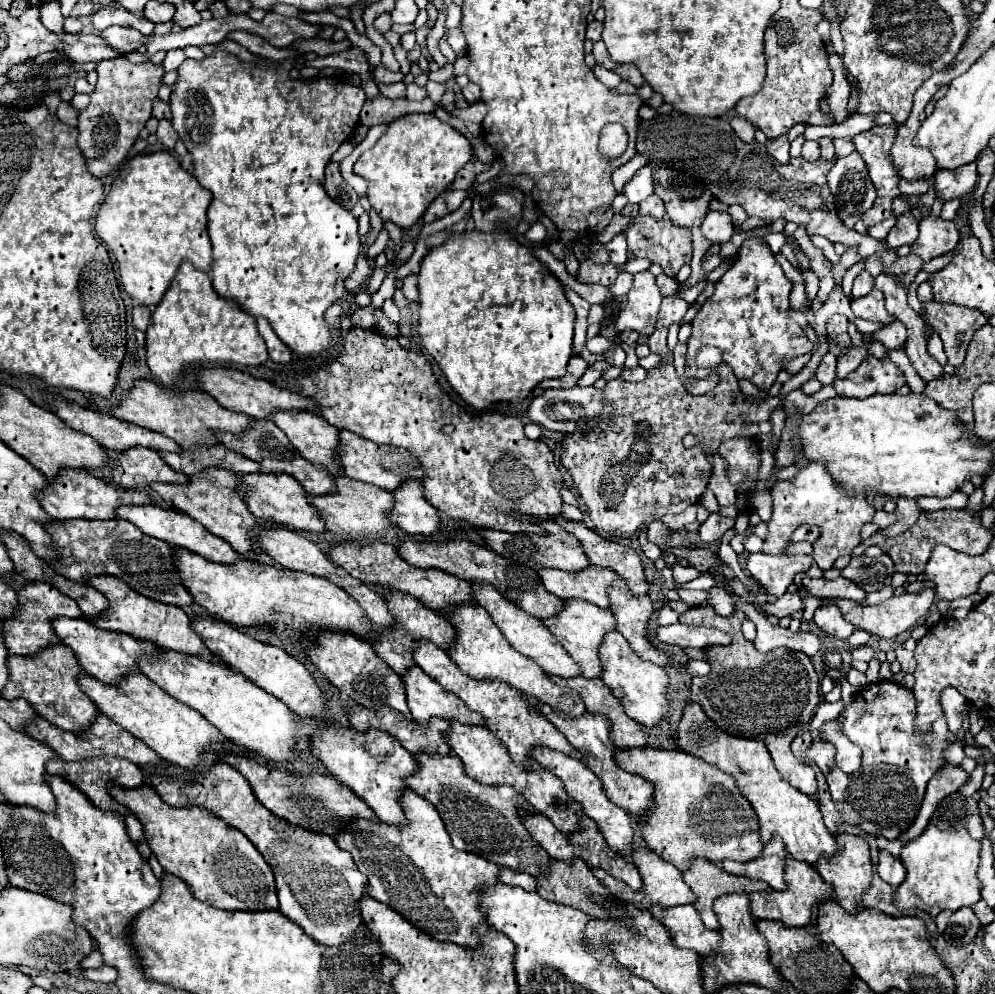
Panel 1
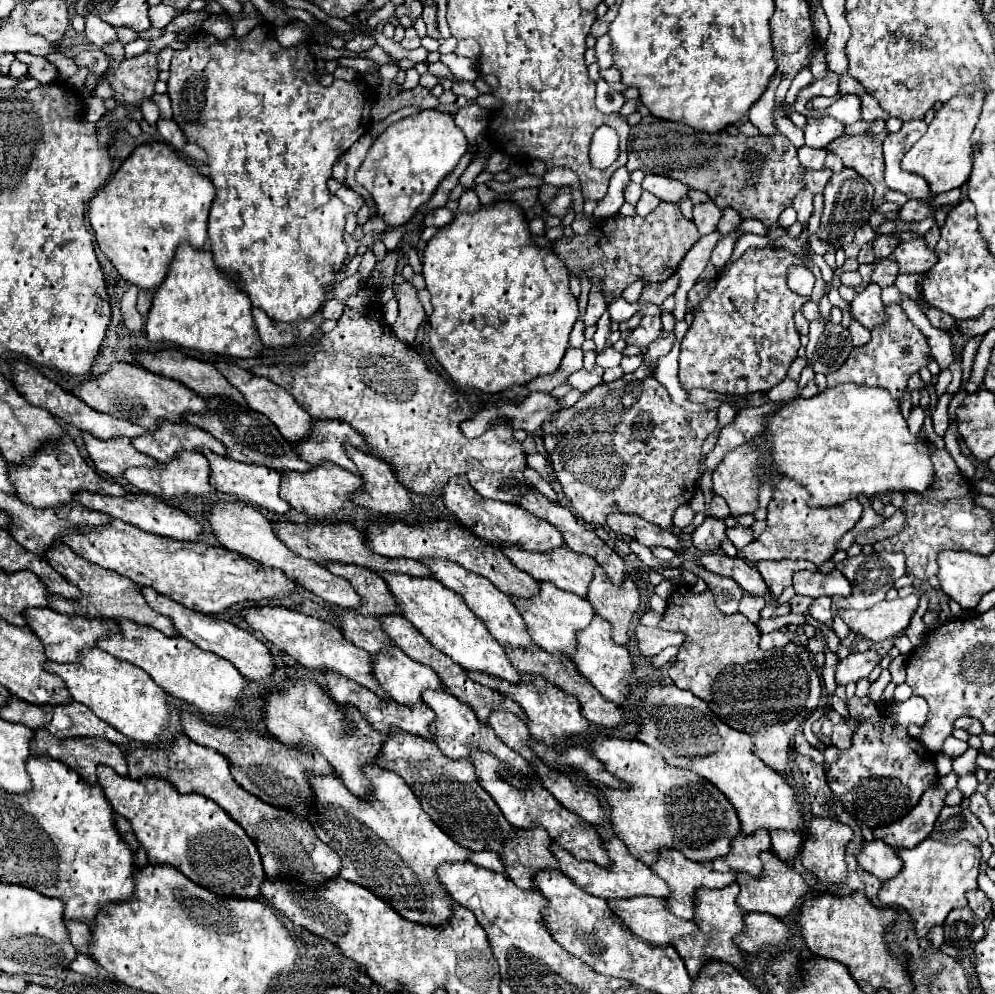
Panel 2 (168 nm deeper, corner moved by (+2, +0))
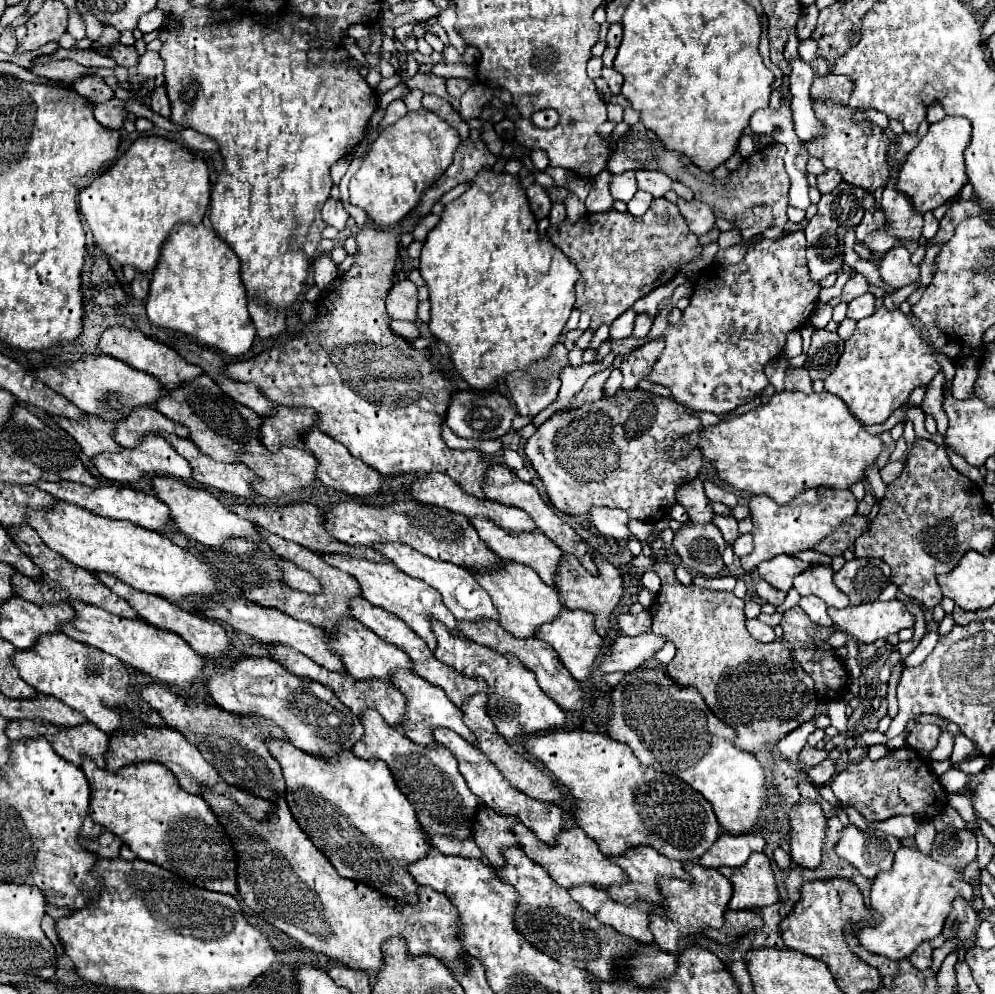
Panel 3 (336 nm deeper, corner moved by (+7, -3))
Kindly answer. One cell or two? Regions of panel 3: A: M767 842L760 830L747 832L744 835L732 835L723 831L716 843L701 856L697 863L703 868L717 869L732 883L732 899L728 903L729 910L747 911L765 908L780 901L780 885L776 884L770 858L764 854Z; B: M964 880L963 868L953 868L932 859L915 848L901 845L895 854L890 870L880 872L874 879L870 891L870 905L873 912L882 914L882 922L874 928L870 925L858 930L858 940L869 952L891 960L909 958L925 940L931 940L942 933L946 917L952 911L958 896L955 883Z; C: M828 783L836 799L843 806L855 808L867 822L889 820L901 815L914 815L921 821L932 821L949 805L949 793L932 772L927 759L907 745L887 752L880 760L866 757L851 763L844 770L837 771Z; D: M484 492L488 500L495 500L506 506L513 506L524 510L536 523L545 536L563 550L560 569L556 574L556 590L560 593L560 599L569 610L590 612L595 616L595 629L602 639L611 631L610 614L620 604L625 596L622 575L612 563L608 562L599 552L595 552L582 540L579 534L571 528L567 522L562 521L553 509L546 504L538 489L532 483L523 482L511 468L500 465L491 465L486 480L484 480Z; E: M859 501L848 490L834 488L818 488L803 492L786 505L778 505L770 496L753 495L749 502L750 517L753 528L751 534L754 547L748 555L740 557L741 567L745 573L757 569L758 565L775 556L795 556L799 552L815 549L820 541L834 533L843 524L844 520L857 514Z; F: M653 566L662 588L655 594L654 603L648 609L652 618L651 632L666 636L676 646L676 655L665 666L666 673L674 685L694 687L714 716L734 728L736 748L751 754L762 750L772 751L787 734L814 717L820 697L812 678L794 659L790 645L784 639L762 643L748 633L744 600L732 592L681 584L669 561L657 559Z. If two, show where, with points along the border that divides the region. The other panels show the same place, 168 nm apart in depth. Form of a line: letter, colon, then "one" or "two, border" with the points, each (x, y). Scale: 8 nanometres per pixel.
A: two, border (763, 852), (755, 851), (740, 867), (722, 865), (716, 868)
B: one
C: one
D: two, border (593, 550), (592, 557), (598, 570), (595, 574), (590, 572), (572, 554), (563, 553)
E: one
F: one

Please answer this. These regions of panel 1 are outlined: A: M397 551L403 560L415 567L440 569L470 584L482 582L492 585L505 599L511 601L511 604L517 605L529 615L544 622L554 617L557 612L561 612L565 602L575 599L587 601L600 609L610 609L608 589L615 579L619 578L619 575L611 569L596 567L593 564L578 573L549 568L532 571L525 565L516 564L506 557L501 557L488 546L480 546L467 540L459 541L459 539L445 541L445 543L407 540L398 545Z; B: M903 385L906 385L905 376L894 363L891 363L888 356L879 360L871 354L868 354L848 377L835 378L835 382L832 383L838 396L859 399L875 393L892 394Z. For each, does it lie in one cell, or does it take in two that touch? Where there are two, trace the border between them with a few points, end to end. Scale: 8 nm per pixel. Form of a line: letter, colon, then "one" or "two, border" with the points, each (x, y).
A: two, border (538, 571), (537, 575), (544, 588), (566, 601)
B: one

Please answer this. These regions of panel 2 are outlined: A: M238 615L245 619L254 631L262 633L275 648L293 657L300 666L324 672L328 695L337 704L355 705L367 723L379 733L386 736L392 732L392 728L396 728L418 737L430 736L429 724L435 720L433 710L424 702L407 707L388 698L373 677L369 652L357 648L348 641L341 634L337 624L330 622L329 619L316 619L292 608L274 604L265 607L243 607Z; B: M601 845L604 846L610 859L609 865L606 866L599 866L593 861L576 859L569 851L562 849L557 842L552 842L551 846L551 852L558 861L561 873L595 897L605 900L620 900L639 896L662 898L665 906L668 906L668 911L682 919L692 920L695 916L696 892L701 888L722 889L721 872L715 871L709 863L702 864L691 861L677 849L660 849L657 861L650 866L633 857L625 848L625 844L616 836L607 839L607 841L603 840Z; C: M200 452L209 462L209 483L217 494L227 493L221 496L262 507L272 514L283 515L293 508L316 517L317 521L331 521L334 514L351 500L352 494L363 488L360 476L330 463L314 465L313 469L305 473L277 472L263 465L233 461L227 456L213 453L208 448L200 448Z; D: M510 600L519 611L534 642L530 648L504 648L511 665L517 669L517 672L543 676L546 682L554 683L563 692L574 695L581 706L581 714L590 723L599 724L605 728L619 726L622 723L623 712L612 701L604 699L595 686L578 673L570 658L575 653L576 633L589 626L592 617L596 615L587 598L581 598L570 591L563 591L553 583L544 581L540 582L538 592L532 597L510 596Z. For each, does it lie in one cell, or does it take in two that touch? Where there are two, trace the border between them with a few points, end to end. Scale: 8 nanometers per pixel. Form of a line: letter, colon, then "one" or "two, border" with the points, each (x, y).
A: two, border (324, 672), (326, 670), (336, 671), (365, 686), (378, 696), (388, 698)
B: two, border (650, 866), (668, 887), (668, 894), (662, 898)
C: two, border (281, 472), (278, 493), (292, 507)
D: two, border (534, 644), (536, 643), (551, 653), (559, 653), (569, 658)

